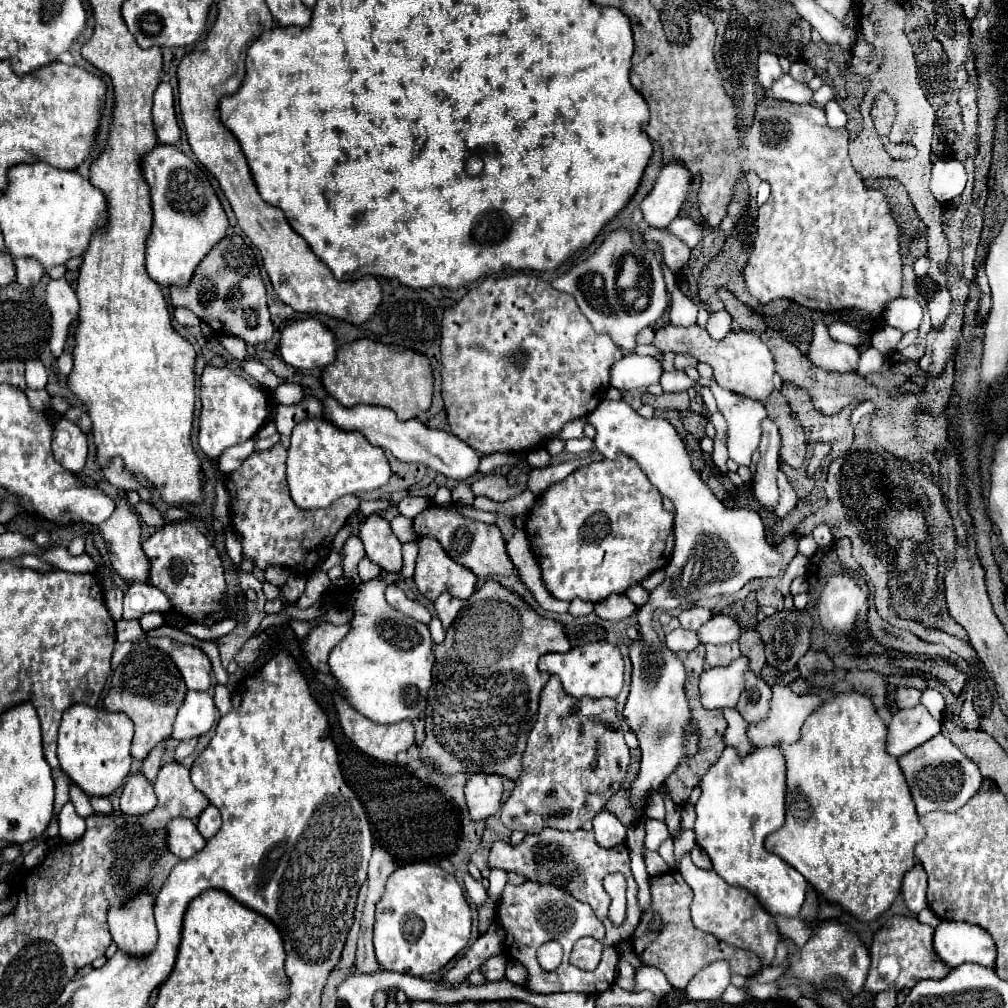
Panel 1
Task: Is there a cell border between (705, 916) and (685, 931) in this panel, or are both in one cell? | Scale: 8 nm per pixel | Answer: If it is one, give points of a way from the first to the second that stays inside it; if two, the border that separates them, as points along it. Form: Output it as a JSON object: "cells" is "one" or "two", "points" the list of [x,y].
{"cells":"two","points":[[686,882],[693,891],[693,901],[690,907],[693,924],[698,929],[711,933],[714,937],[719,938],[719,940],[733,945]]}

